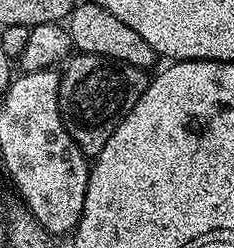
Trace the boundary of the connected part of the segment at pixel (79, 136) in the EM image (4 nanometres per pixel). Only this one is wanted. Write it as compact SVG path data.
M81 53L75 54L65 67L66 72L63 70L60 75L62 84L58 90L60 117L72 141L76 141L85 155L93 157L100 153L100 149L104 149L104 145L108 145L108 137L116 133L120 121L132 113L132 105L140 101L140 93L144 93L151 76L136 65Z

